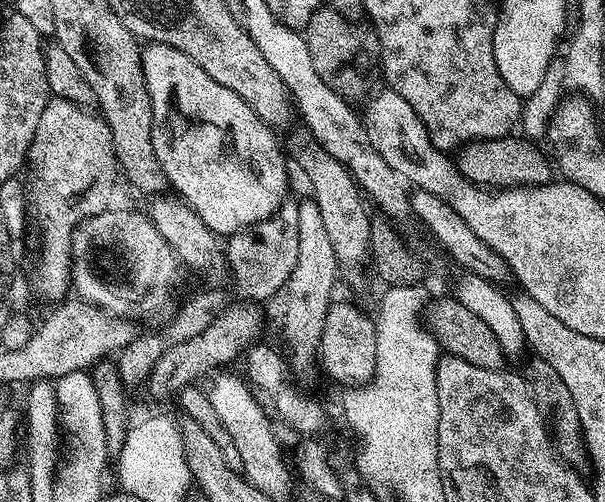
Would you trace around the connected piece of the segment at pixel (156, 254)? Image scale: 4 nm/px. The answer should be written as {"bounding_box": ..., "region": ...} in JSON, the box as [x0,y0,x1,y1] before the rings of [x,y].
{"bounding_box":[72,208,179,320],"region":[[[110,208],[102,214],[83,220],[74,228],[72,258],[72,293],[82,302],[98,306],[116,318],[138,320],[144,314],[157,314],[173,298],[173,285],[177,282],[179,263],[173,249],[159,236],[159,228],[148,213],[137,210]]]}

